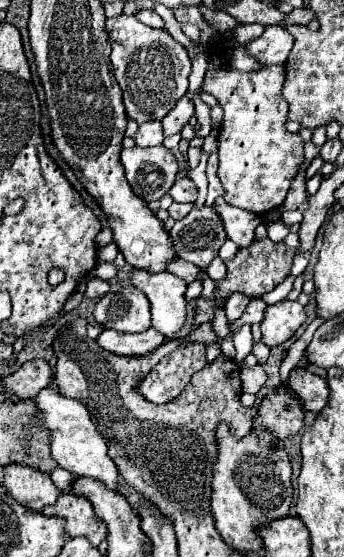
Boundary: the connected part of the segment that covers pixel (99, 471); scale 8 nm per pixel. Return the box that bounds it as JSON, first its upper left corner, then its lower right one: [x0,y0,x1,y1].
[36,388,118,492]

